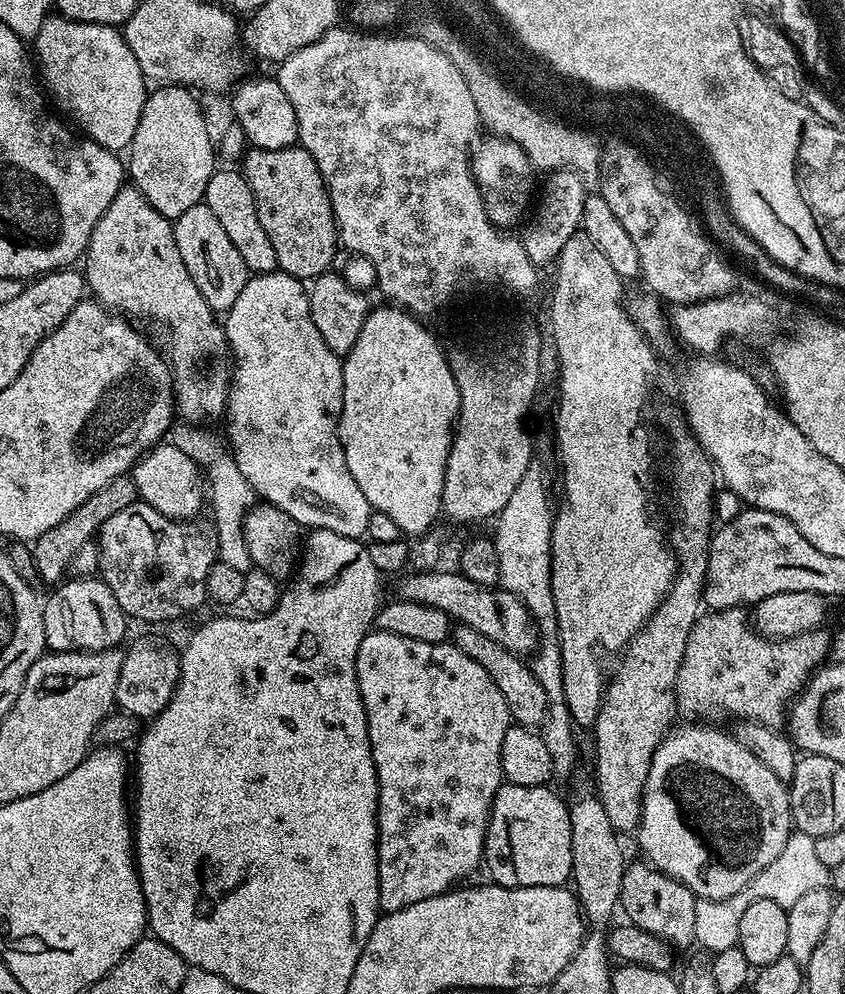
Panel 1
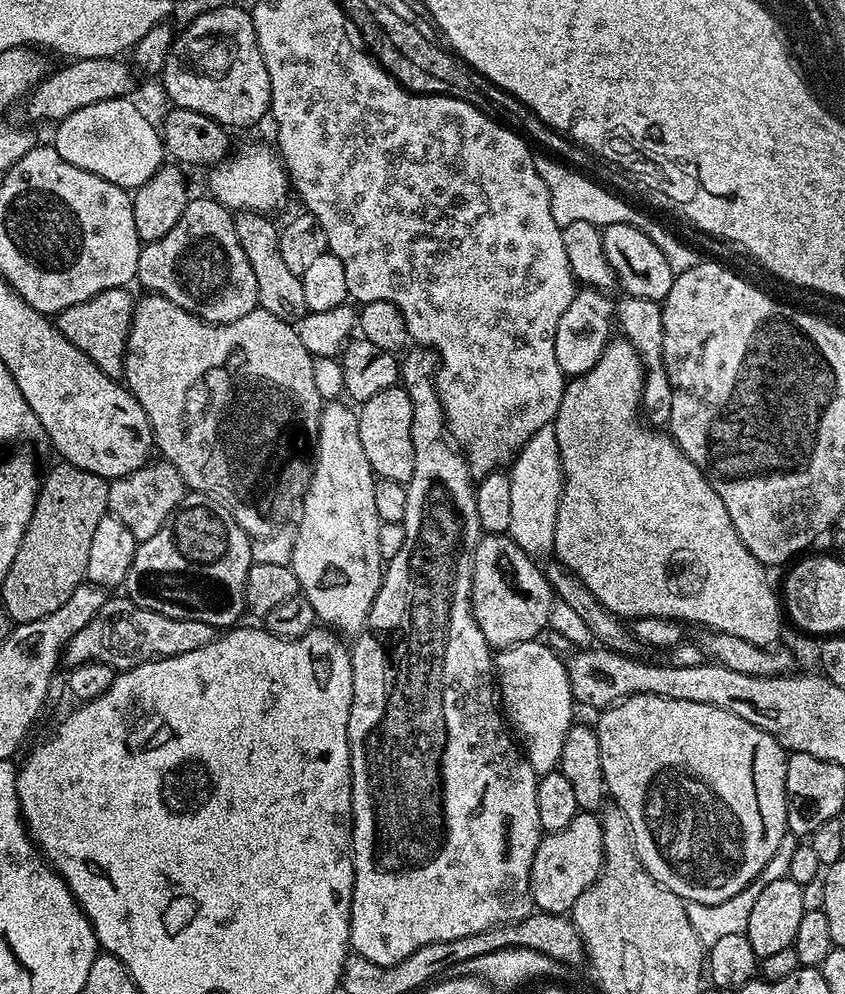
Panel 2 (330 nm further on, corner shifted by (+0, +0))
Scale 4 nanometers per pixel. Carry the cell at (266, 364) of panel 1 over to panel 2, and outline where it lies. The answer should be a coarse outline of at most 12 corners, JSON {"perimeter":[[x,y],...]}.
{"perimeter":[[328,402],[290,565],[321,625],[380,589],[377,475]]}

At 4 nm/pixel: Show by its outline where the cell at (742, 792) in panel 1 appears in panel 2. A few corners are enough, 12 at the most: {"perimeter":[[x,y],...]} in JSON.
{"perimeter":[[702,702],[594,721],[642,866],[734,898],[788,832],[786,752]]}

